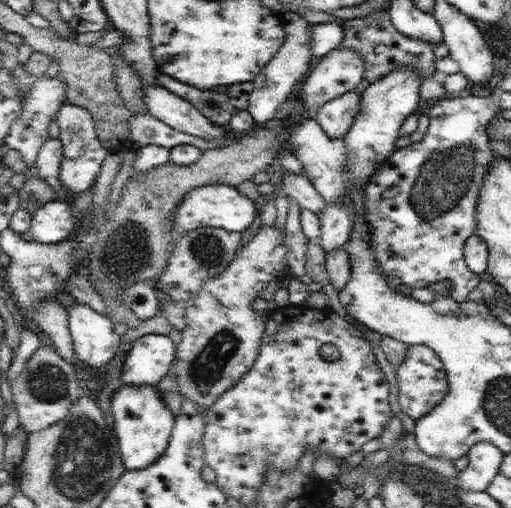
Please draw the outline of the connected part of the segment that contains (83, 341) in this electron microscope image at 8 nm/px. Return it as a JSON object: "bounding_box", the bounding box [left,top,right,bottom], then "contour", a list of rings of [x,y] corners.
{"bounding_box":[67,302,122,374],"contour":[[[81,302],[69,306],[67,312],[74,354],[89,370],[104,374],[105,366],[115,356],[122,339],[115,334],[114,323]]]}

